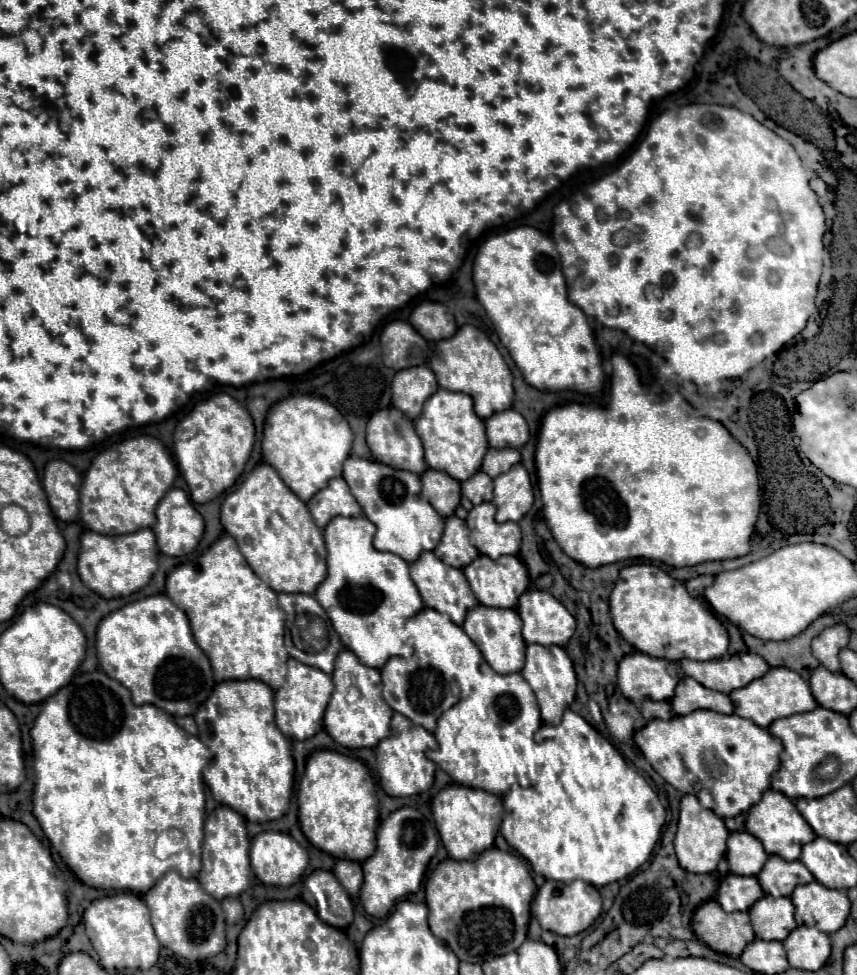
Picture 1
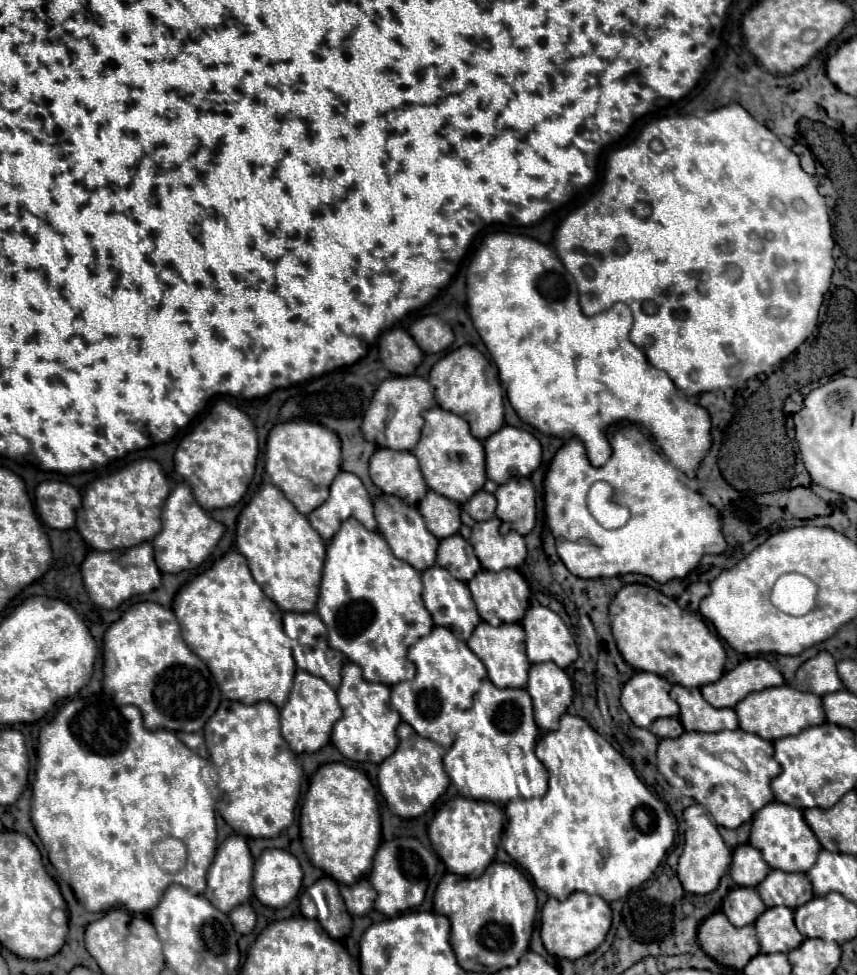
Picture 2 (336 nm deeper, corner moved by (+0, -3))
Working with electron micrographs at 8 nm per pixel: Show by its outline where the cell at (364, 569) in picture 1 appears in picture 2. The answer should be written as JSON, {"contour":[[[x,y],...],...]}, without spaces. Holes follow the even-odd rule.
{"contour":[[[346,519],[326,547],[326,563],[316,611],[328,627],[328,645],[354,661],[362,669],[364,679],[384,685],[396,685],[414,677],[416,667],[406,657],[408,647],[416,643],[416,639],[428,635],[428,631],[434,627],[432,617],[422,601],[420,573],[412,565],[396,559],[386,539],[378,531],[364,529],[364,525],[356,519]]]}

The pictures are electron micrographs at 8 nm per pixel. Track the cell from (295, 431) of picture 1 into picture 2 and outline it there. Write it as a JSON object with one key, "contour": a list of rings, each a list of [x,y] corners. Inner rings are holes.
{"contour":[[[292,419],[276,425],[268,435],[266,473],[270,475],[270,481],[284,491],[286,499],[304,515],[308,515],[328,499],[330,485],[340,473],[340,463],[342,441],[336,431],[320,423]]]}

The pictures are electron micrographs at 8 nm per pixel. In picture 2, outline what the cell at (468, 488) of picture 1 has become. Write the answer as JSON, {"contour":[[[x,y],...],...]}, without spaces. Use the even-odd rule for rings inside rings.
{"contour":[[[480,489],[476,491],[476,495],[472,495],[462,509],[476,521],[484,521],[484,519],[492,519],[494,517],[494,509],[496,509],[496,499],[492,493]]]}

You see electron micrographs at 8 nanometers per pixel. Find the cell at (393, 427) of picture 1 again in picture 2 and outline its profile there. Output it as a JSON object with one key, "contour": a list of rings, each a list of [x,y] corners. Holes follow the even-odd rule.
{"contour":[[[378,447],[370,457],[370,479],[384,493],[396,495],[416,505],[428,491],[420,473],[420,463],[412,451]]]}

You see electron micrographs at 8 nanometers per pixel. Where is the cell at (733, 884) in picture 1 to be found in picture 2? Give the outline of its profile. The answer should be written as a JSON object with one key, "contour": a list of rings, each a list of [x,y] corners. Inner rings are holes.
{"contour":[[[734,887],[724,903],[722,903],[722,911],[724,915],[730,919],[732,925],[736,927],[744,927],[744,925],[752,925],[758,915],[762,915],[766,911],[760,895],[756,895],[756,889],[752,887]]]}

